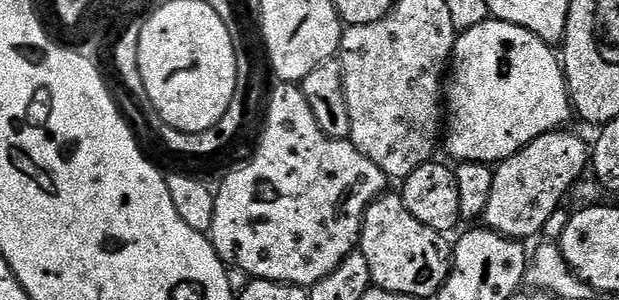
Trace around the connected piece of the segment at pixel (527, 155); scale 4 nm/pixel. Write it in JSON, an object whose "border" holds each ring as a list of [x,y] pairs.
{"border":[[[568,131],[542,134],[518,154],[495,165],[494,190],[490,190],[490,202],[486,202],[483,227],[521,242],[527,241],[527,236],[539,237],[543,233],[550,214],[561,208],[564,195],[575,189],[585,175],[584,167],[587,169],[590,164],[589,141],[587,144],[578,133]]]}

